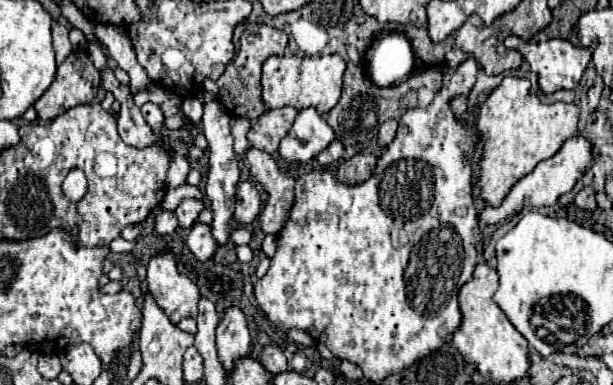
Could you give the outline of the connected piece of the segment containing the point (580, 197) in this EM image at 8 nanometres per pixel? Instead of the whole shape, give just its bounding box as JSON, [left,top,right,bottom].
[575,186,597,210]

